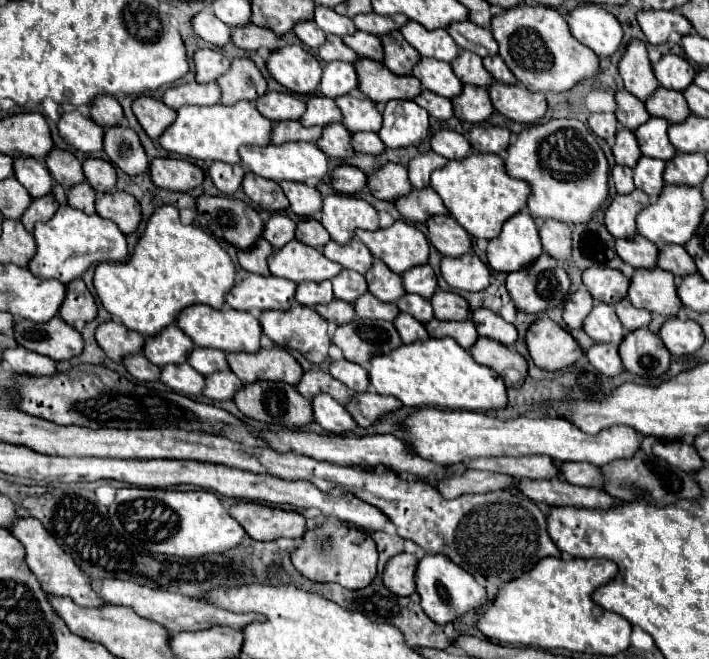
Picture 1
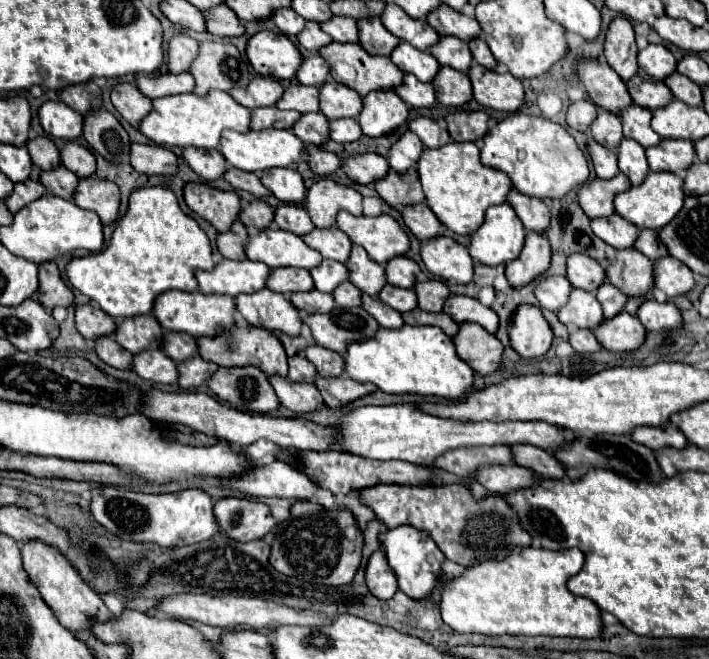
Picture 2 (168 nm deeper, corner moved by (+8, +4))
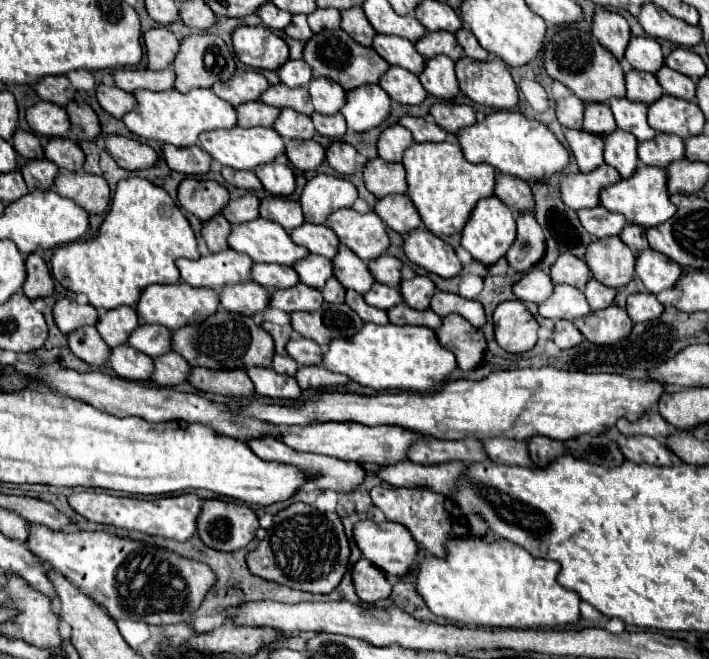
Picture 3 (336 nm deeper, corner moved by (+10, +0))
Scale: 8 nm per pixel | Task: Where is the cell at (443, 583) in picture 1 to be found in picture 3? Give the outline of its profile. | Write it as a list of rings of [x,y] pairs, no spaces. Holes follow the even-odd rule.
[[[359,522],[355,526],[355,542],[367,560],[371,560],[387,576],[395,578],[411,574],[419,552],[409,530],[395,522]]]

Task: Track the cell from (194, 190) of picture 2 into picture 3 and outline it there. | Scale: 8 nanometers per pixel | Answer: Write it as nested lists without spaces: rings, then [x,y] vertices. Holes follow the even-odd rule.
[[[187,178],[179,184],[179,202],[187,212],[195,214],[201,222],[207,222],[221,214],[229,202],[229,192],[217,182]]]

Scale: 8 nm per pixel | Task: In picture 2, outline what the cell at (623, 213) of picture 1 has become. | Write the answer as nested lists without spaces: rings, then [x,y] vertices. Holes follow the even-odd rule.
[[[619,172],[617,176],[613,176],[609,180],[595,178],[593,182],[583,184],[579,188],[577,202],[589,218],[607,218],[615,212],[615,208],[613,208],[615,194],[629,190],[629,188],[631,188],[631,182],[623,172]]]

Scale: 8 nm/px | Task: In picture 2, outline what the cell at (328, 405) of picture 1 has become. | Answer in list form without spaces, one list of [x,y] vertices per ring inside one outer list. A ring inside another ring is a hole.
[[[275,374],[269,376],[269,384],[273,386],[279,402],[297,414],[313,412],[323,406],[323,398],[319,390],[315,390],[315,386],[309,382],[291,382]]]

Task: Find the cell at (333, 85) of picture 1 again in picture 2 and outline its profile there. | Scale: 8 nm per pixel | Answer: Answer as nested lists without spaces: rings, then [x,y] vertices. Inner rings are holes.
[[[313,54],[309,58],[305,58],[295,74],[295,78],[305,84],[305,86],[321,86],[329,76],[327,70],[327,62],[323,62],[323,58],[319,58],[319,54]]]

